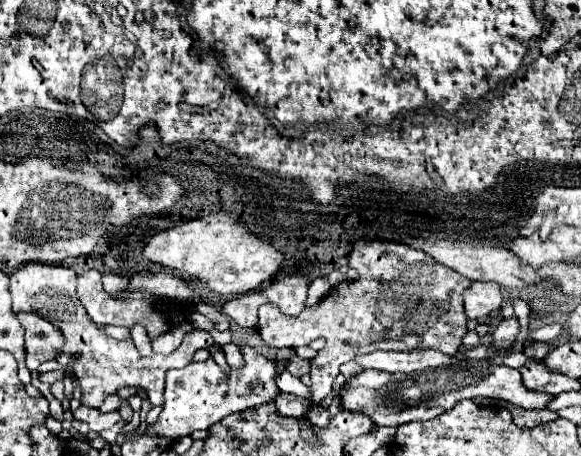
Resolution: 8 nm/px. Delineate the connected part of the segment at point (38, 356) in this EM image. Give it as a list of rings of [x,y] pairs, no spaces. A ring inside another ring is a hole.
[[[19,312],[17,320],[25,330],[29,370],[39,368],[39,364],[43,364],[45,360],[53,360],[57,352],[63,348],[63,334],[51,322],[43,320],[41,316],[25,312]]]

